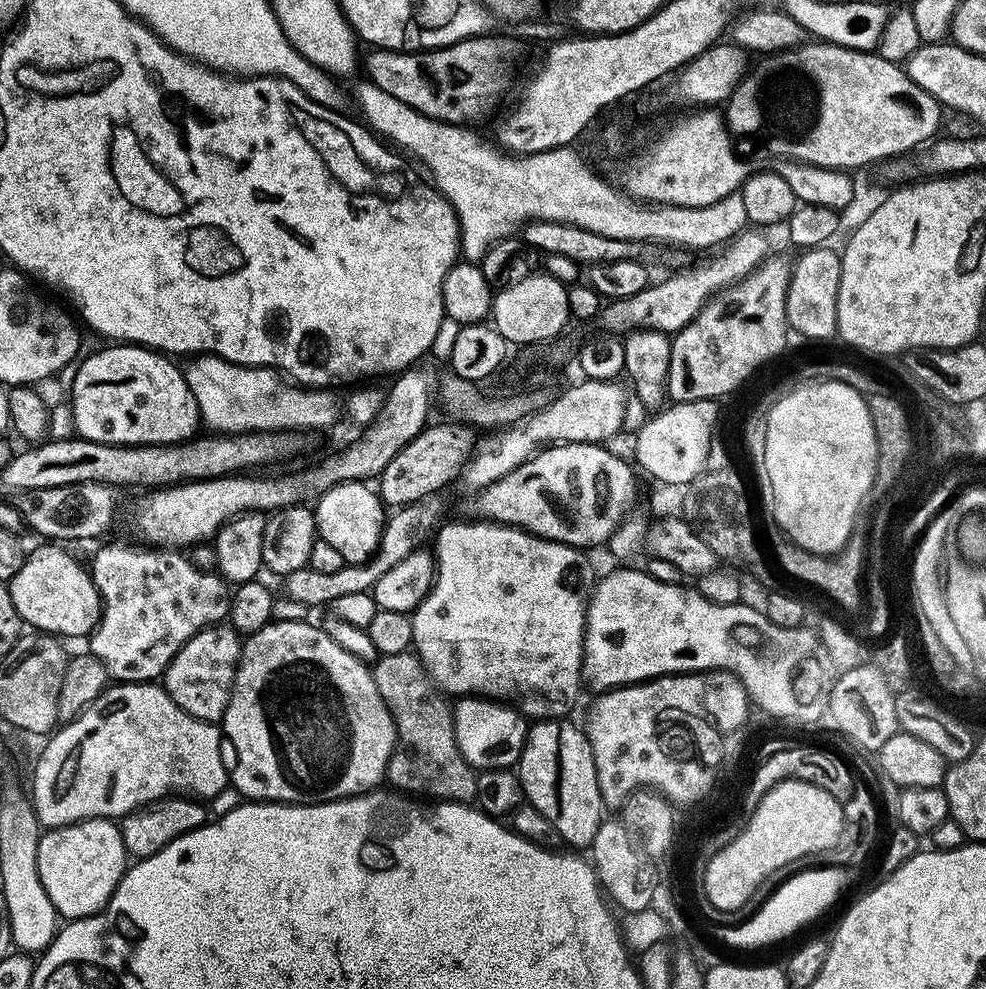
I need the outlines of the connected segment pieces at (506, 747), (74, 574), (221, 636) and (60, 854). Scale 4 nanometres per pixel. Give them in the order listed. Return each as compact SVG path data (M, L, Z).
M466 696L455 701L452 721L458 750L471 768L483 770L519 765L530 727L529 721L519 708L487 696Z
M42 542L42 545L27 553L24 564L19 572L8 581L8 593L14 608L18 610L21 621L25 625L32 625L37 631L44 634L55 635L60 638L89 637L97 627L102 617L102 598L91 573L62 547L54 542Z
M221 622L210 628L203 628L194 638L190 638L178 650L178 654L168 664L168 670L162 677L162 687L170 694L172 701L194 718L209 722L220 722L228 708L228 699L232 697L232 686L236 683L236 668L240 664L242 636L231 623Z
M80 820L76 824L68 824L64 828L49 828L41 835L36 847L38 878L42 878L42 886L50 898L50 902L56 907L57 917L68 922L93 916L107 906L118 882L124 877L126 871L124 860L126 861L126 853L122 834L112 820Z

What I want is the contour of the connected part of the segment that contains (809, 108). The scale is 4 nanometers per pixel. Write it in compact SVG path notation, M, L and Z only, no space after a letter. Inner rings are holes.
M805 42L799 48L791 48L785 52L774 52L751 65L740 84L726 101L726 127L733 137L745 136L748 140L757 140L772 156L777 156L777 161L791 162L793 164L813 164L818 168L835 168L837 170L853 170L864 168L867 164L873 166L881 162L911 153L921 146L927 145L937 135L940 128L940 112L942 106L922 86L918 86L908 77L907 71L901 65L882 58L876 52L859 52L842 46L834 46L823 42Z

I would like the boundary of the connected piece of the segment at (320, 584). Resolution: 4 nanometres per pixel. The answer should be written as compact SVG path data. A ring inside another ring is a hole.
M439 495L427 496L426 499L419 499L418 502L406 504L404 507L393 511L385 521L378 550L368 561L362 564L346 564L338 572L332 574L321 574L321 572L316 572L309 566L288 574L284 580L287 597L302 602L310 608L315 608L315 606L322 604L334 604L338 598L345 594L371 591L379 578L384 576L388 570L396 566L400 560L404 560L413 551L421 549L427 538L429 541L439 525L438 520L442 514L440 499L442 498Z

